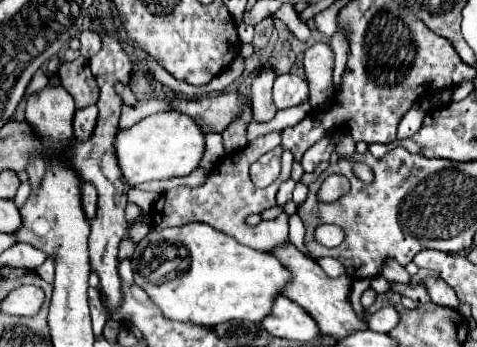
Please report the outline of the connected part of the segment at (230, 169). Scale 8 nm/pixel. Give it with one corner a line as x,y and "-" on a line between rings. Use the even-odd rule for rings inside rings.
273,130
267,136
257,138
255,142
247,144
243,150
239,150
237,154
225,156
223,162
219,166
215,166
215,170
211,170
207,182
199,188
187,188
187,186
179,186
169,190
167,194
163,194
159,208
157,208
157,228
167,228
167,226
185,226
191,222
205,222
233,238
237,238
239,242
261,250
261,252
269,252
275,246
281,246
283,242
289,241
289,222
288,215
281,213
273,220
262,220
256,226
247,226
245,218
249,214
261,214
267,208
277,206
275,202
275,194
281,182
285,182
291,174
291,164
293,164
293,154
289,150
283,150
281,154
281,174
279,178
267,186
267,188
255,188
251,178
249,178
249,166
263,156
265,152
273,150
275,146
281,144
281,132

